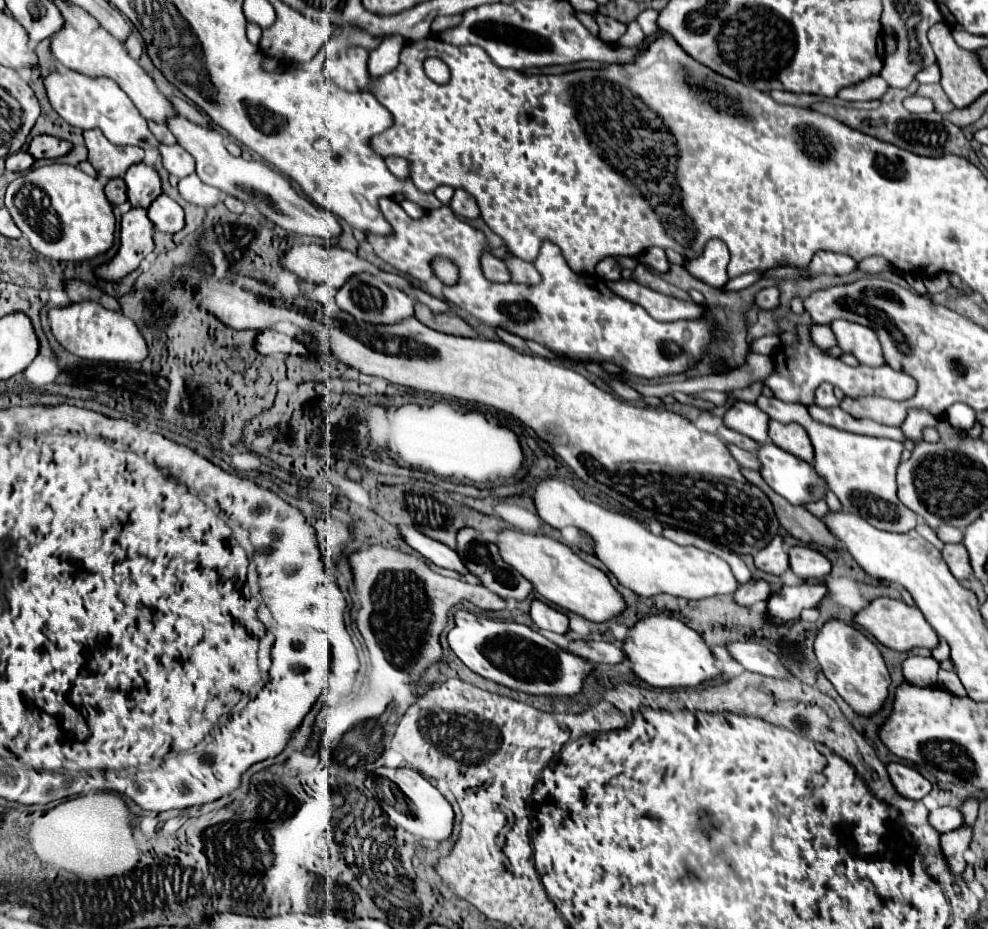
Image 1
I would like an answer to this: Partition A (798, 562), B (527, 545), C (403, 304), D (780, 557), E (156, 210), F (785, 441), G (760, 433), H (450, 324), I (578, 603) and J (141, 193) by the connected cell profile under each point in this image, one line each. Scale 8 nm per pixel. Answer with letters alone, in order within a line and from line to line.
A
B I
C
D
E
F
G
H
J

